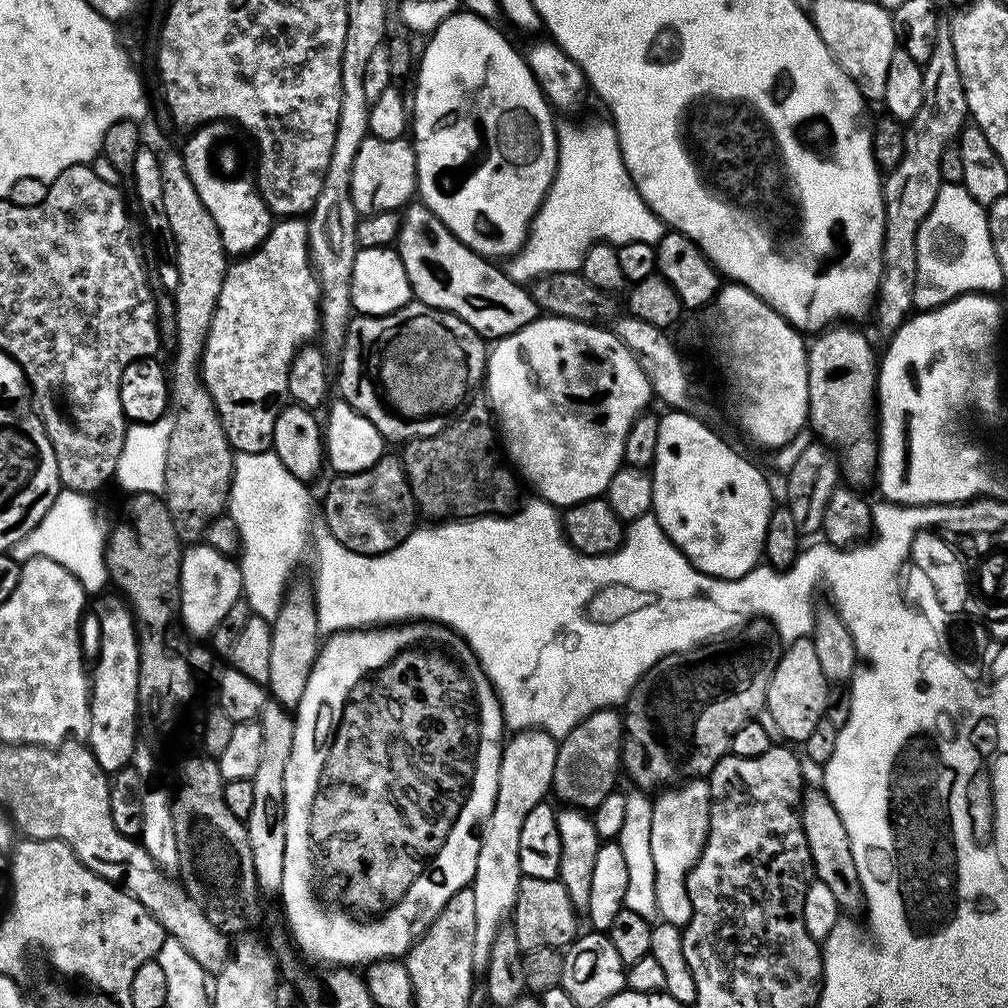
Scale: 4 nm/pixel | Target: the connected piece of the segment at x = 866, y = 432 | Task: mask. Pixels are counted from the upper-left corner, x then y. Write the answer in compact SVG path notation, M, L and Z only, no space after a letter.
M826 328L807 345L808 424L838 453L843 479L852 486L873 479L878 451L878 352L856 328Z

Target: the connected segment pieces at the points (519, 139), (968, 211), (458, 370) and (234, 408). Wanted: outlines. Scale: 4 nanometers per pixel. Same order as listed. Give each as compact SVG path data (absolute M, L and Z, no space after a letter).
M456 10L448 14L443 21L427 37L428 45L424 53L418 56L418 71L416 76L416 101L410 104L410 136L416 150L416 187L419 199L458 237L470 250L480 256L511 258L524 247L528 238L528 230L536 216L544 195L556 177L556 129L552 124L553 109L544 98L540 85L532 77L528 69L528 61L523 55L516 53L516 48L496 29L495 23L489 22L482 16L475 16L467 10Z
M941 183L938 198L930 214L926 214L916 231L916 285L912 295L913 305L920 310L937 308L953 300L955 296L965 296L968 292L999 293L1003 284L1006 284L1006 277L998 266L998 258L994 258L985 205L978 203L964 189L963 184Z
M409 302L403 304L396 312L391 312L385 316L366 316L363 314L353 315L348 322L348 332L344 336L344 349L340 351L338 363L340 363L340 377L335 377L334 384L340 387L340 392L344 395L344 400L363 418L369 425L377 429L385 441L400 440L407 442L418 438L430 438L438 434L447 424L451 424L456 419L458 413L465 407L469 399L468 391L471 388L481 387L482 381L486 376L486 365L488 362L489 349L486 347L485 337L478 335L475 330L462 318L458 318L452 312L437 312L435 308L426 306L419 302Z
M300 218L277 219L259 248L229 263L204 343L202 380L219 409L220 425L228 433L228 442L237 453L271 449L274 422L282 407L280 396L288 396L290 362L298 349L317 339L319 332L320 282L308 254L307 223Z

